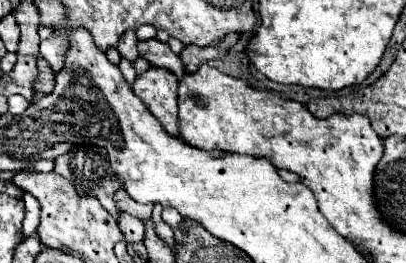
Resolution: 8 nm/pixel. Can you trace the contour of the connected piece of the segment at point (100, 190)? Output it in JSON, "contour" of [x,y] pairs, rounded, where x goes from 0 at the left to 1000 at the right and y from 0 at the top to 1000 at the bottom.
{"contour":[[[192,551],[177,559],[167,582],[148,589],[133,620],[133,658],[172,681],[197,741],[232,741],[256,795],[266,795],[286,833],[296,825],[276,749],[300,703],[296,688],[286,688],[271,643],[266,574],[256,559]]]}

